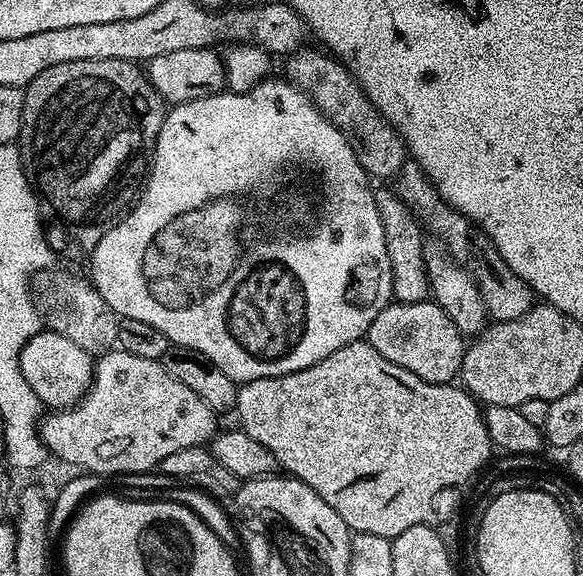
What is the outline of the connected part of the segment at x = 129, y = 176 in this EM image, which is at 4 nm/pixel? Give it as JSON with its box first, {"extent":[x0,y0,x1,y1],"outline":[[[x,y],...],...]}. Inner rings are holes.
{"extent":[17,60,165,259],"outline":[[[77,60],[69,64],[57,64],[53,68],[45,68],[41,76],[37,76],[25,87],[23,90],[23,127],[17,139],[19,158],[23,161],[25,176],[41,203],[49,248],[60,259],[86,259],[95,251],[97,244],[101,244],[101,236],[105,236],[105,232],[113,229],[126,216],[127,211],[135,205],[149,173],[151,159],[155,156],[157,136],[161,132],[164,117],[165,103],[157,92],[157,88],[153,88],[153,84],[147,79],[144,67],[125,60]]]}

